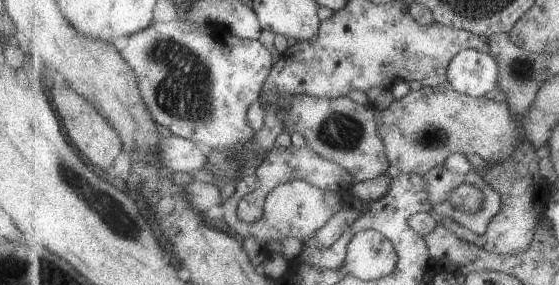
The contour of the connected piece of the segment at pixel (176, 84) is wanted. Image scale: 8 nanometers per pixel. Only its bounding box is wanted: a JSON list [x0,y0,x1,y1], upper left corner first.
[121,16,275,173]

